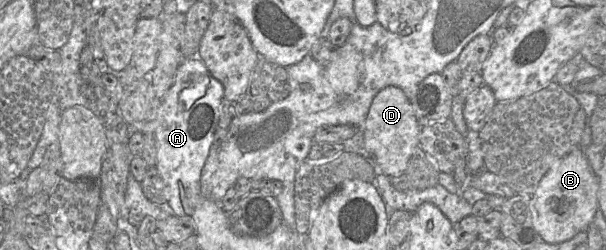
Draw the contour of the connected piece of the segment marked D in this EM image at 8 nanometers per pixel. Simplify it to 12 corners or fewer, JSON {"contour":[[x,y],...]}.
{"contour":[[397,86],[374,97],[363,152],[377,174],[406,172],[419,145],[413,107]]}

